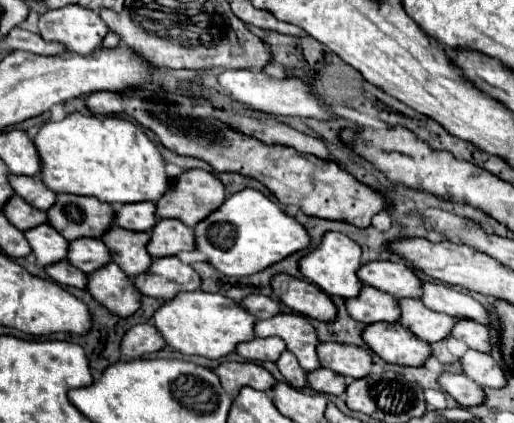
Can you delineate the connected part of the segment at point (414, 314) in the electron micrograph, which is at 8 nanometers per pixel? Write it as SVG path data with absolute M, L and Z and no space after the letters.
M401 299L399 305L403 309L403 317L399 323L403 323L403 327L407 327L409 331L415 331L415 335L419 335L419 339L427 343L447 339L453 325L457 323L457 319L453 319L451 315L427 309L419 299Z

